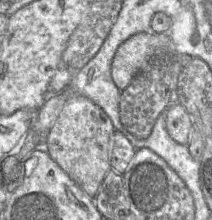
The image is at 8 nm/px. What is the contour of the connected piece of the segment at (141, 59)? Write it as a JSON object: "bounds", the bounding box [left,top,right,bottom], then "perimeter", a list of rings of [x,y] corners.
{"bounds":[111,31,157,91],"perimeter":[[[151,31],[135,34],[118,47],[112,61],[111,76],[120,91],[150,62],[157,49],[156,34]]]}

